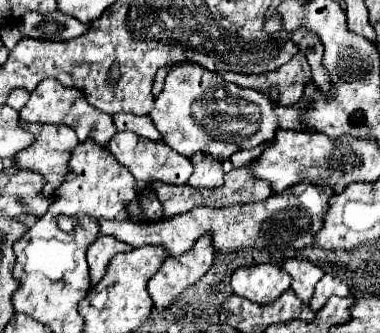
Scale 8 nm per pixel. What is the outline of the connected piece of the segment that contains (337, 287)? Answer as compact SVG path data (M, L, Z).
M325 275L325 277L317 283L317 287L315 287L315 293L313 293L313 299L309 301L309 307L311 307L313 311L319 311L319 309L329 301L329 297L333 297L333 295L337 295L337 297L347 297L347 295L349 295L349 289L347 289L347 285L345 285L341 279L331 277L331 275Z

